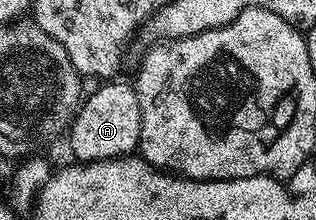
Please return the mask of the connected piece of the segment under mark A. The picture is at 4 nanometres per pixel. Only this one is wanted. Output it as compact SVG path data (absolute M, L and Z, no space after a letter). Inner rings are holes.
M105 81L93 92L84 96L83 102L67 128L67 140L73 150L72 158L82 163L104 159L124 159L138 150L141 142L141 114L136 86L132 82Z

